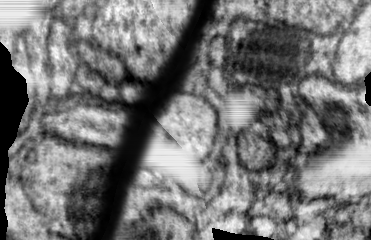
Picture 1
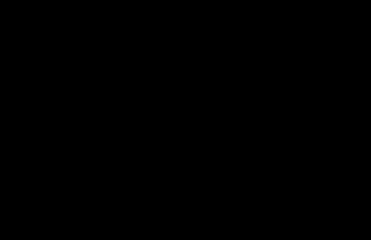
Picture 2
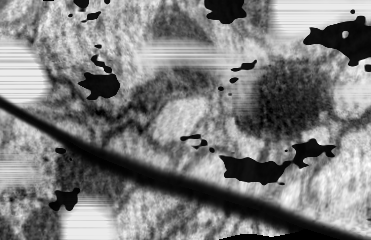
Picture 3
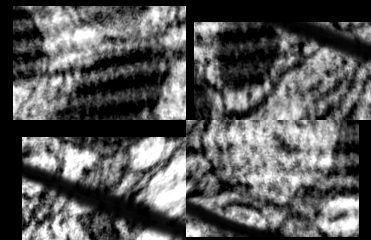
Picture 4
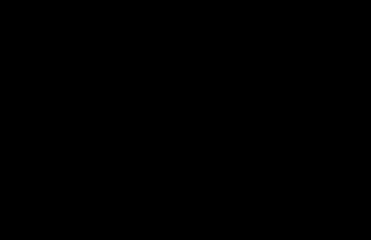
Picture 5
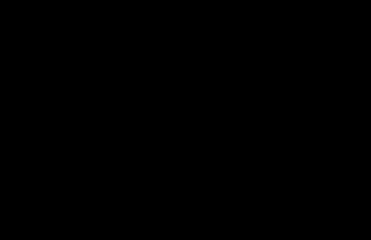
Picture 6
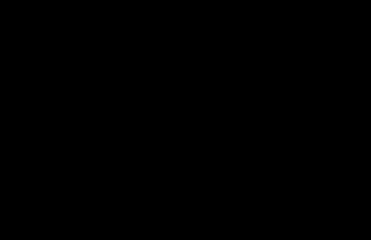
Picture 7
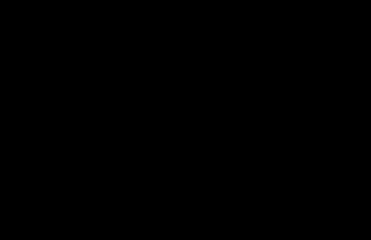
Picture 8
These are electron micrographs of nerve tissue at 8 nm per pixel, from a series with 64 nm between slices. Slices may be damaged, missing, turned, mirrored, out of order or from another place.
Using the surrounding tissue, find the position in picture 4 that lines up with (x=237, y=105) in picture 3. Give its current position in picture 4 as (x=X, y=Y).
(x=62, y=93)

